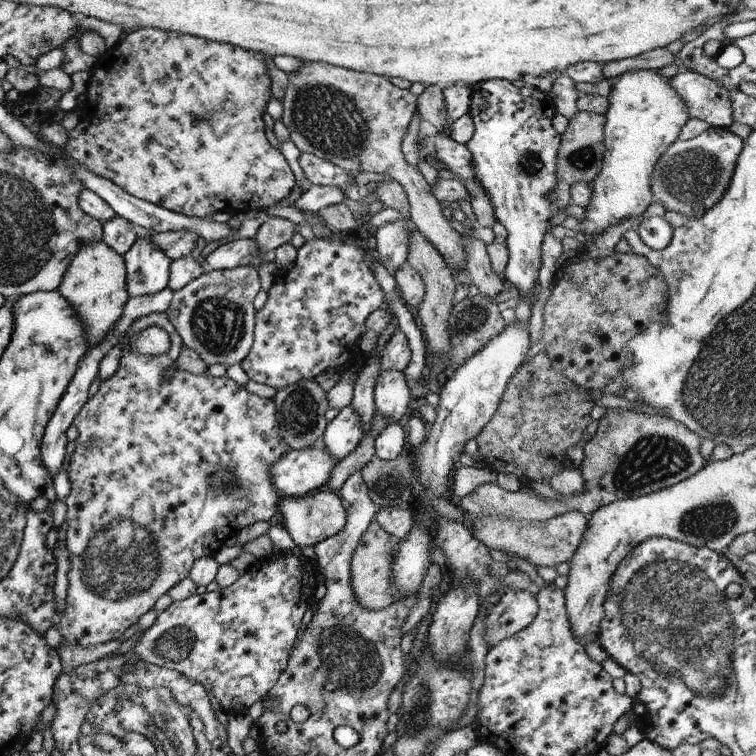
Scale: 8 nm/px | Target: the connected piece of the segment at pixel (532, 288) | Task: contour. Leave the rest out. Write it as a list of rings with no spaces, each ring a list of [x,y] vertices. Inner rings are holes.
[[[489,79],[472,88],[469,110],[474,126],[471,138],[464,144],[471,153],[470,166],[474,177],[490,200],[496,221],[505,228],[507,236],[504,244],[508,250],[508,259],[502,278],[507,285],[512,284],[521,298],[529,299],[530,306],[539,294],[538,270],[541,264],[540,246],[543,235],[551,227],[549,219],[552,207],[548,194],[556,185],[556,156],[560,143],[560,134],[551,127],[551,117],[556,112],[553,99],[548,93],[535,87],[520,88],[505,79]]]

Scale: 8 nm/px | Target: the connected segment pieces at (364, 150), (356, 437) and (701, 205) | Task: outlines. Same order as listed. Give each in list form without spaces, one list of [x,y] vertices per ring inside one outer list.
[[[300,61],[300,63],[302,67],[298,71],[286,75],[287,84],[281,102],[281,122],[288,131],[290,141],[300,153],[309,153],[327,159],[349,174],[354,175],[361,171],[379,172],[379,174],[388,174],[396,180],[403,187],[408,200],[407,216],[410,217],[411,227],[417,229],[434,246],[452,274],[463,271],[466,258],[462,236],[449,226],[448,220],[441,213],[439,201],[430,192],[430,186],[416,168],[405,163],[399,147],[416,106],[411,92],[399,89],[386,77],[373,73],[352,71],[315,61]]]
[[[347,405],[326,423],[320,441],[332,458],[341,460],[357,446],[363,433],[359,415]]]
[[[709,127],[696,137],[686,141],[675,139],[657,159],[651,171],[651,193],[653,200],[661,203],[666,211],[697,219],[703,216],[726,191],[734,171],[735,161],[742,149],[743,141],[728,129]]]

